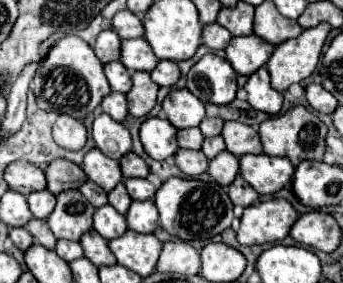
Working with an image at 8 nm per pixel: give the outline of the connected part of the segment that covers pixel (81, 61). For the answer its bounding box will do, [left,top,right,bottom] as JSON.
[32,35,110,119]

